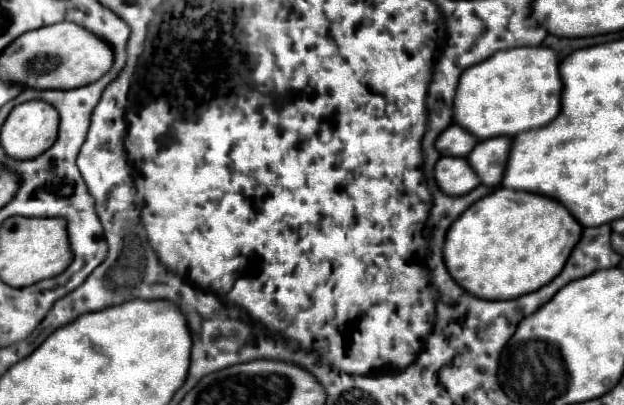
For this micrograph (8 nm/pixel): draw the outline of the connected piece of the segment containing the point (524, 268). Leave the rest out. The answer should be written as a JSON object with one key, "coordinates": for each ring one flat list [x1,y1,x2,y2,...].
{"coordinates":[[497,187,451,225,443,241,449,275,465,291,487,301,505,301,547,285,565,265,583,227,555,199]]}

